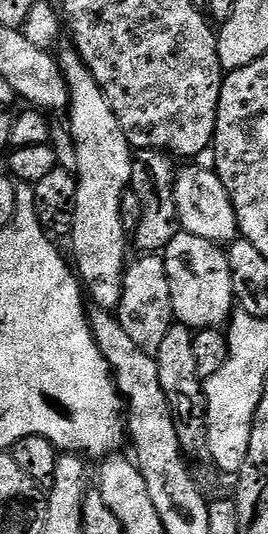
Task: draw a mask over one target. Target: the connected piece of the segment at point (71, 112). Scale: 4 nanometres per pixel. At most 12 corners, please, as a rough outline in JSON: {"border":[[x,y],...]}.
{"border":[[72,43],[69,89],[77,190],[71,261],[92,304],[121,298],[119,203],[134,150]]}

